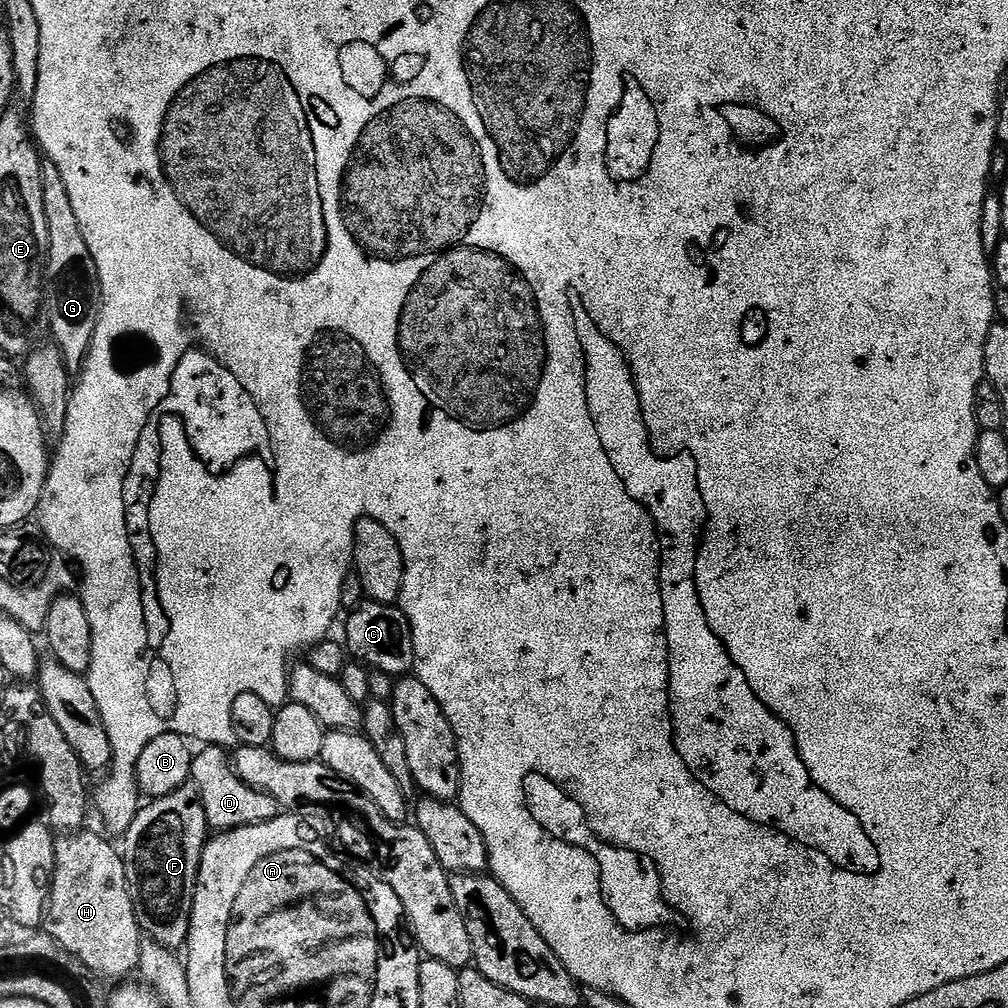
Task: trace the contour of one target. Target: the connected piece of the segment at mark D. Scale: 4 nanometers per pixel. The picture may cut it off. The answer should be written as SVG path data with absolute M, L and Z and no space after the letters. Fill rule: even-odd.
M215 746L201 747L192 757L191 783L196 785L206 810L209 829L228 832L231 828L241 828L251 824L265 824L281 815L280 803L270 794L256 792L237 774L232 767L229 753Z

